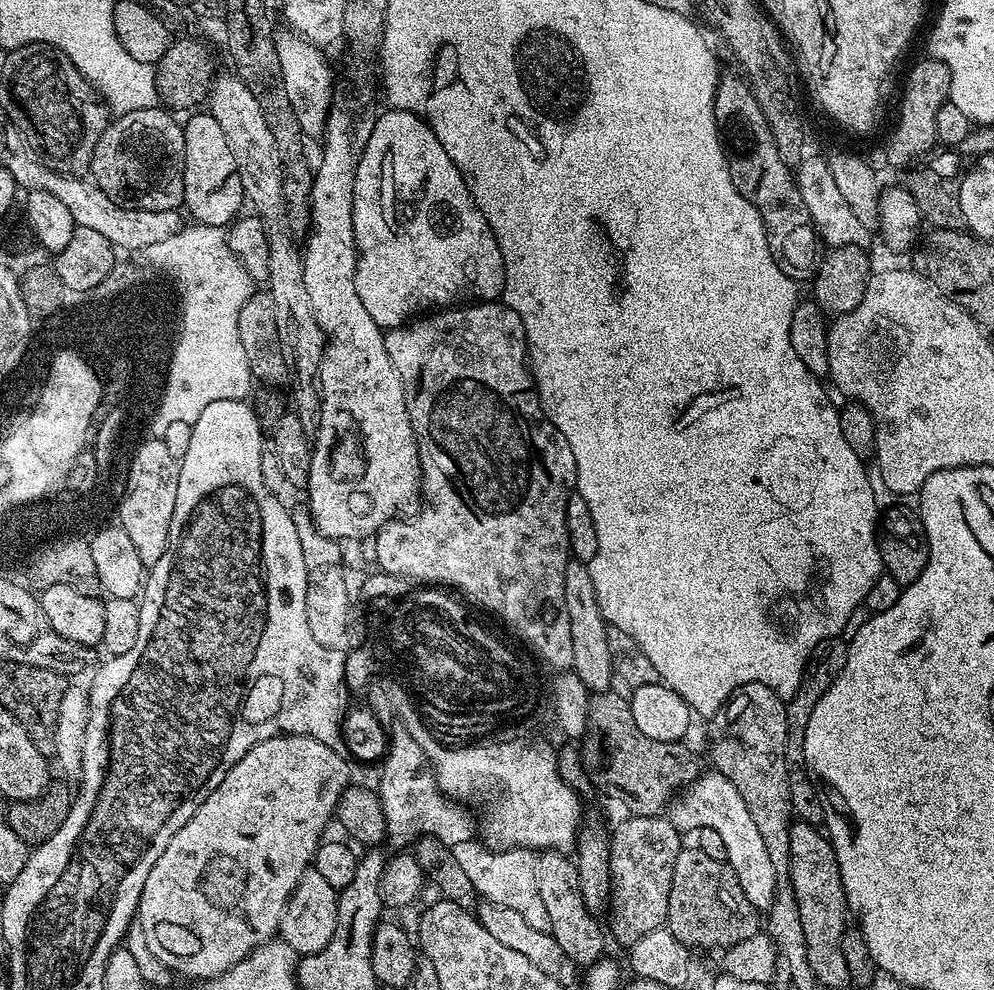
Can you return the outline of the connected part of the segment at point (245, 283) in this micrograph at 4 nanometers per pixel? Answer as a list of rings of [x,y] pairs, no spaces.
[[[193,223],[191,227],[181,227],[178,234],[165,237],[160,249],[153,251],[154,261],[169,267],[171,273],[178,274],[184,294],[185,316],[178,321],[178,350],[172,365],[168,392],[163,411],[154,417],[163,421],[192,420],[197,411],[206,410],[210,402],[244,400],[254,388],[254,377],[246,362],[246,350],[242,350],[242,341],[238,338],[238,310],[242,310],[242,302],[252,297],[254,282],[228,249],[228,241],[221,229],[197,223]]]

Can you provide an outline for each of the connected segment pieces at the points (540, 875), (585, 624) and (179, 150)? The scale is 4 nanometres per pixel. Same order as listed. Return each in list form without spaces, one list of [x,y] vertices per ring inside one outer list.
[[[544,850],[536,856],[538,894],[542,894],[542,903],[546,905],[546,914],[550,917],[549,935],[552,935],[576,967],[589,968],[603,957],[604,938],[595,915],[582,900],[576,865],[564,856],[567,855],[558,850]]]
[[[579,562],[569,563],[564,585],[566,586],[566,614],[570,614],[570,635],[571,641],[574,642],[571,671],[576,672],[578,678],[582,678],[582,682],[593,693],[609,691],[614,680],[608,645],[609,625],[598,606],[598,598],[594,594],[594,582],[590,582],[587,567]]]
[[[163,107],[121,112],[116,121],[97,135],[92,151],[90,176],[94,183],[123,208],[177,211],[184,203],[184,125]]]

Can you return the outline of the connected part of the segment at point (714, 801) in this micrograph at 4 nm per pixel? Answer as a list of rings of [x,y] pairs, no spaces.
[[[715,770],[705,771],[697,776],[687,788],[672,797],[666,809],[666,819],[681,830],[715,830],[726,845],[726,862],[734,870],[744,897],[757,910],[766,910],[772,905],[776,899],[778,874],[774,870],[774,864],[770,862],[770,854],[766,854],[766,842],[762,842],[762,834],[758,831],[754,818],[750,818],[750,810],[746,810],[746,802],[742,802],[742,794],[734,790],[725,776]]]

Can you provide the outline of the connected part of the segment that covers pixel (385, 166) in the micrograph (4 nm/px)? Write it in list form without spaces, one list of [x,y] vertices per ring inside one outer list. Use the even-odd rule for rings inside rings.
[[[392,108],[382,112],[371,131],[370,142],[366,142],[366,150],[358,162],[358,170],[354,178],[354,196],[350,200],[352,206],[352,221],[354,222],[354,238],[356,239],[356,273],[354,286],[358,298],[362,298],[362,306],[366,306],[366,314],[374,318],[381,330],[401,327],[413,318],[427,313],[429,310],[444,310],[449,306],[460,306],[465,302],[496,302],[504,295],[504,263],[502,250],[496,245],[494,234],[478,206],[472,200],[470,190],[454,162],[450,162],[450,154],[442,150],[442,142],[430,130],[424,120],[413,112]]]

